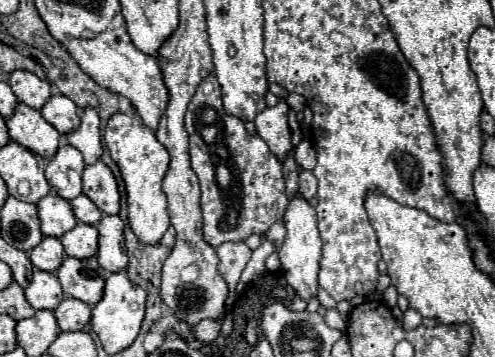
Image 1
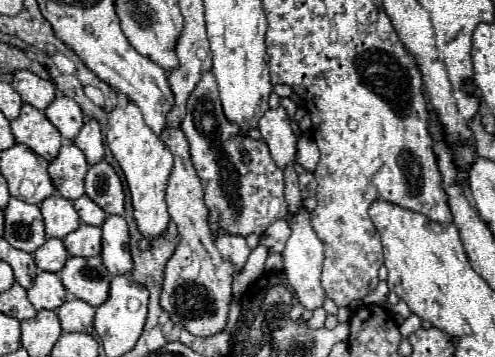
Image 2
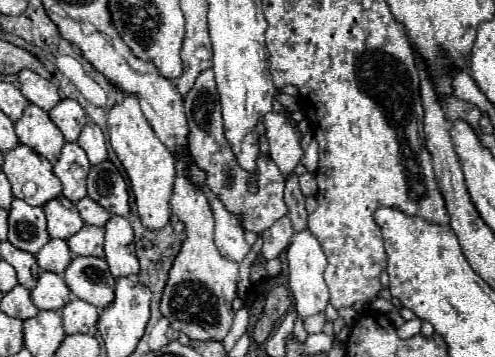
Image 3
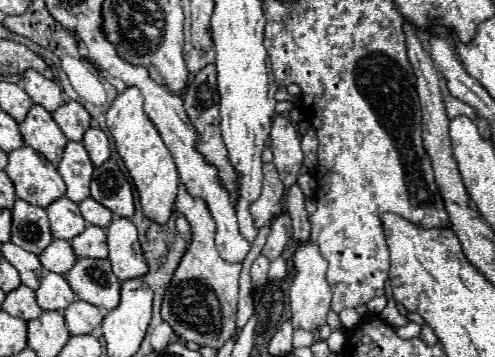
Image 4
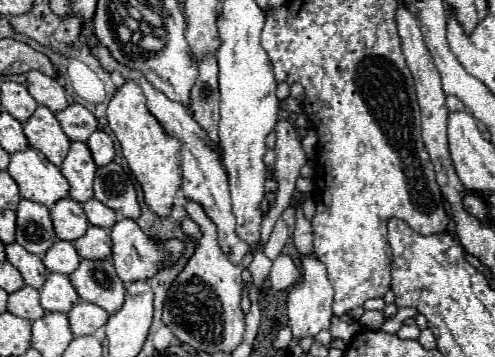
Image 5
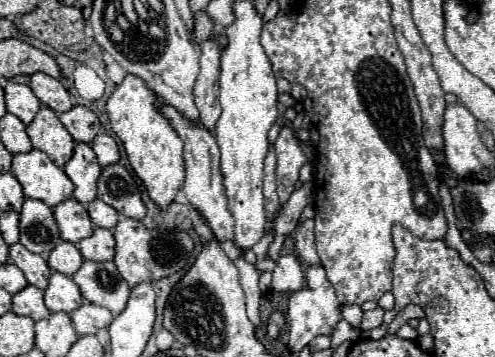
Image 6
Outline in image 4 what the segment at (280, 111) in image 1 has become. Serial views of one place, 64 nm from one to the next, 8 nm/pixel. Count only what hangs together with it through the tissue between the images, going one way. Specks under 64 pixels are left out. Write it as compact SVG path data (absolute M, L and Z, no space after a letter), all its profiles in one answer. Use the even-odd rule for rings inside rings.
M276 116L272 120L272 130L270 130L270 148L274 154L274 166L280 172L280 178L286 186L286 190L296 182L298 170L302 166L302 150L300 150L300 138L296 128L286 116Z

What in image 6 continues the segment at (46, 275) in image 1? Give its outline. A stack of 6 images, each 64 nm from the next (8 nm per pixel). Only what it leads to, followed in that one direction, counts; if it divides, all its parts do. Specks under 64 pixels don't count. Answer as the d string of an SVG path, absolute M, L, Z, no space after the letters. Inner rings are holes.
M52 272L50 280L48 280L48 288L44 290L44 304L50 312L74 312L80 304L82 304L82 296L80 290L76 288L76 284L72 282L70 276L60 274L60 272Z

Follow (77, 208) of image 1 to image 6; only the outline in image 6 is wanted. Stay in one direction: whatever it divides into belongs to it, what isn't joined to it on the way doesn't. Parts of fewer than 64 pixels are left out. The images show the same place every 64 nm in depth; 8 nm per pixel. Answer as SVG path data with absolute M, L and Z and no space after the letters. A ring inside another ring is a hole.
M92 200L86 208L88 208L88 216L94 222L94 226L112 230L118 224L118 212L112 206L104 204L102 200Z

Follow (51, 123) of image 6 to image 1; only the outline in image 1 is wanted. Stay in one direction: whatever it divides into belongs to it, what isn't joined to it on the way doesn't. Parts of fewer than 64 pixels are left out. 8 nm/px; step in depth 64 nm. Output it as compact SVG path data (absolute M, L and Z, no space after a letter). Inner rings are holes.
M18 104L14 114L6 120L8 134L14 142L22 144L24 148L32 150L34 154L50 160L60 144L60 134L58 130L48 124L38 110Z

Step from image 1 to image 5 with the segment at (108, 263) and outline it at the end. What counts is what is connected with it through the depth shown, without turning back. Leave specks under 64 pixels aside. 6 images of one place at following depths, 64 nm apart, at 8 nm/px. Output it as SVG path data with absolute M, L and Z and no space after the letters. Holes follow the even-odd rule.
M120 218L110 228L110 240L112 240L112 262L114 262L118 278L124 284L130 284L134 280L146 280L150 276L154 276L162 266L174 264L184 250L182 240L166 240L166 242L148 240L148 236L144 236L144 232L140 232L138 224L130 218Z

